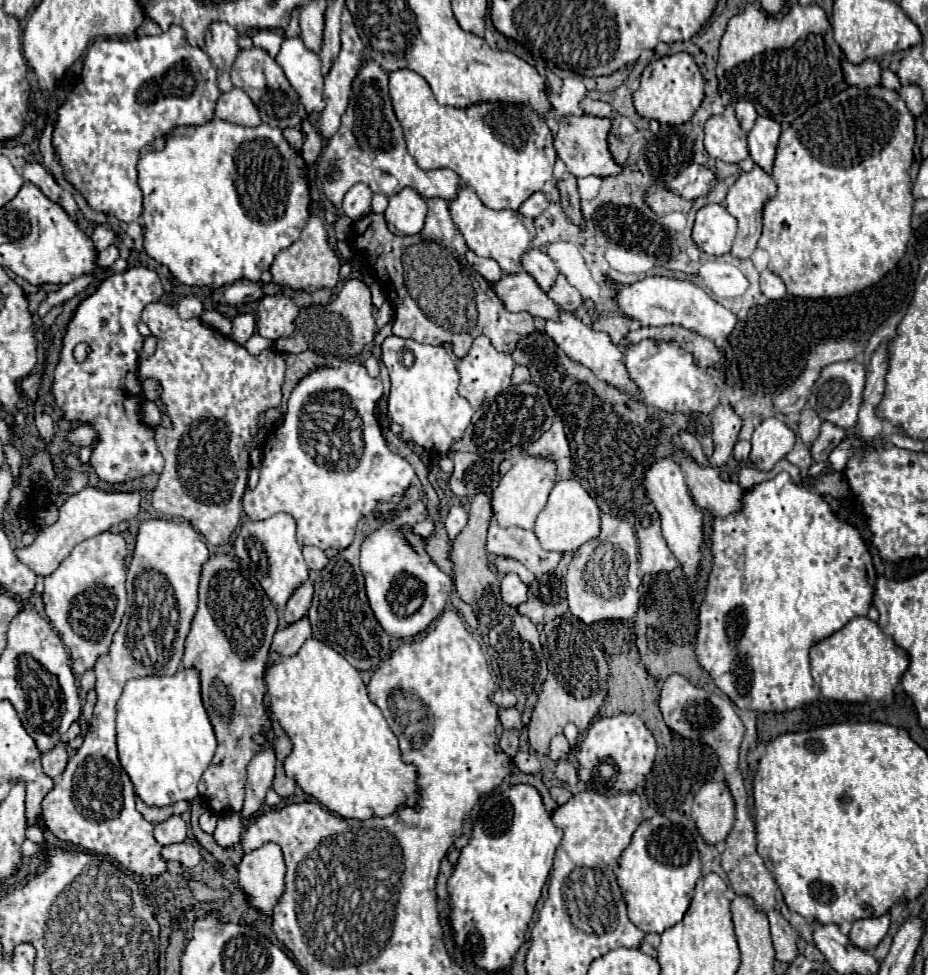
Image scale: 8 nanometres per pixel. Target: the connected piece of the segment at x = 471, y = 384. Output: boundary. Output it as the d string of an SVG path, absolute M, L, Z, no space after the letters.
M479 336L475 338L469 354L457 362L457 370L461 374L461 384L459 384L459 394L471 402L473 408L479 408L485 400L497 396L501 390L511 386L511 372L513 372L513 358L511 354L497 352L489 338Z

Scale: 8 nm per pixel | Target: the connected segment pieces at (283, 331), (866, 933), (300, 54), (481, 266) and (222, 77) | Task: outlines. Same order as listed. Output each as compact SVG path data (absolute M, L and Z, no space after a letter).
M265 296L259 302L259 318L257 318L257 330L263 338L277 340L283 336L291 336L295 330L295 320L299 316L297 304L285 296Z
M885 914L881 918L857 920L851 926L849 942L853 948L869 952L883 940L883 936L887 934L887 928L889 928L889 914Z
M287 38L283 40L275 62L283 68L287 80L297 90L307 114L323 112L325 100L319 56L307 50L301 38Z
M467 250L465 258L467 258L467 262L469 262L485 280L497 282L497 278L503 278L501 268L499 268L497 262L493 262L491 258L481 258L481 256L477 256L473 250Z
M213 22L205 34L205 50L217 68L219 88L223 92L229 92L233 88L229 72L241 50L237 44L237 38L239 38L239 32L227 22Z

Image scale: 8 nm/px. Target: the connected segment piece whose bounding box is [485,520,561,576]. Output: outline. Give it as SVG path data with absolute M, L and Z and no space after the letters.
M493 520L489 522L485 548L489 554L495 556L501 554L519 560L525 568L529 568L537 576L553 572L561 560L561 554L547 552L541 548L533 530L521 530L521 528L505 530L497 526Z

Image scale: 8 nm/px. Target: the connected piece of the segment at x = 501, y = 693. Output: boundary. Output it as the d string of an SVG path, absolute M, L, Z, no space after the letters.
M497 690L497 692L493 694L493 702L495 702L497 706L511 708L511 706L517 704L517 698L515 698L515 694L511 694L509 690Z

